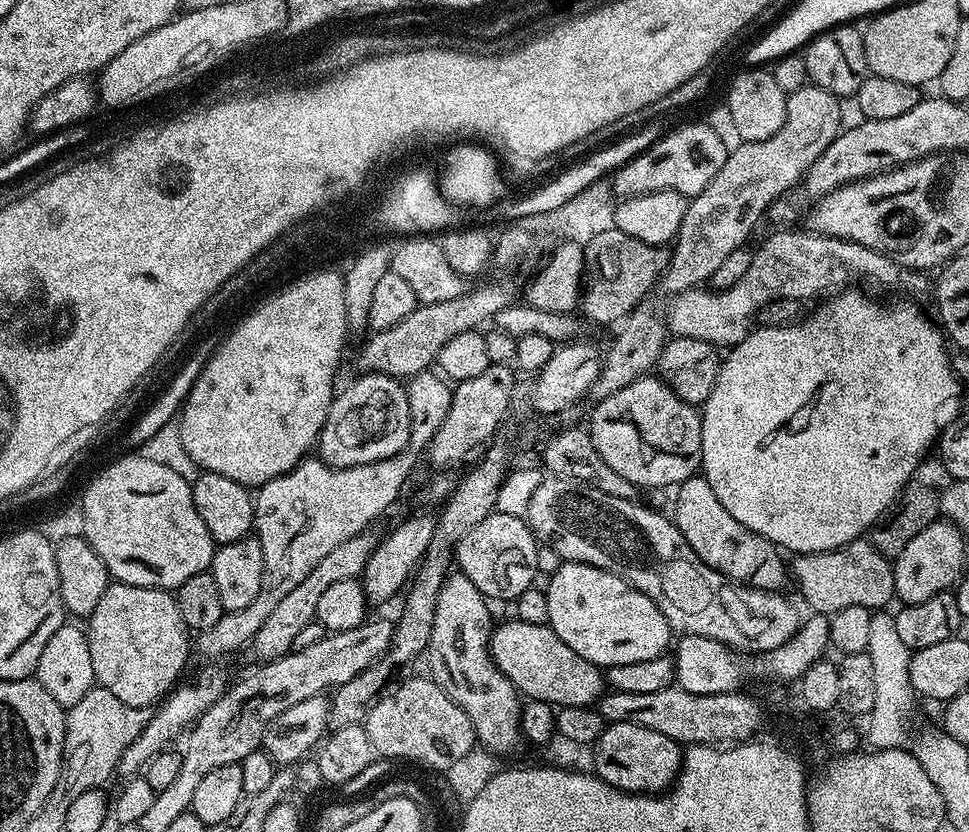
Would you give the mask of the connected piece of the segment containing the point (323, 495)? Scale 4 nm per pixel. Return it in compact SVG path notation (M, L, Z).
M429 370L419 372L417 376L411 377L407 381L406 387L409 393L428 392L428 404L417 403L412 410L412 429L408 439L407 450L391 456L385 460L379 460L373 464L359 464L353 468L332 468L328 463L319 458L305 458L299 464L295 464L286 474L274 478L270 482L260 485L254 492L254 503L256 506L256 518L254 521L254 535L262 546L262 562L264 563L264 577L262 586L258 590L258 598L246 606L246 610L237 612L225 612L222 619L214 622L205 632L199 633L200 652L204 656L228 656L231 652L236 652L240 647L251 645L252 639L258 634L262 622L270 618L274 606L294 590L330 554L330 550L338 550L342 542L347 542L354 538L354 534L365 531L369 527L371 520L376 520L396 499L400 496L400 491L404 488L404 483L408 480L408 475L412 472L412 467L416 464L416 456L412 452L423 453L427 449L428 443L438 434L438 428L446 418L450 410L452 401L452 388L436 384L435 371Z

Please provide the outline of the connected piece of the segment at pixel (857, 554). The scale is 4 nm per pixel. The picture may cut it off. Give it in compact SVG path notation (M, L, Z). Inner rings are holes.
M871 539L851 540L846 546L829 552L805 552L796 554L790 560L790 576L796 579L800 596L816 614L833 614L848 606L862 606L880 610L884 604L893 603L894 574L892 560L883 556L873 546Z

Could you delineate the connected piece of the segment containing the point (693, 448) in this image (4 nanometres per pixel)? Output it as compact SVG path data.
M649 374L630 382L630 386L610 394L595 407L590 423L594 450L602 454L606 466L622 474L637 489L671 489L701 471L701 413L678 398L659 375Z

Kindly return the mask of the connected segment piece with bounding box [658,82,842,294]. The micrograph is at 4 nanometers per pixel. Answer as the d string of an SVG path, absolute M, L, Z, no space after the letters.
M809 82L802 90L788 93L786 122L782 122L782 130L774 138L762 142L745 140L729 151L722 170L714 174L710 186L689 199L680 232L670 248L668 265L658 281L659 291L675 294L707 285L708 279L719 273L722 262L747 245L744 243L760 216L762 220L775 200L803 181L817 158L840 135L840 104L841 97Z

